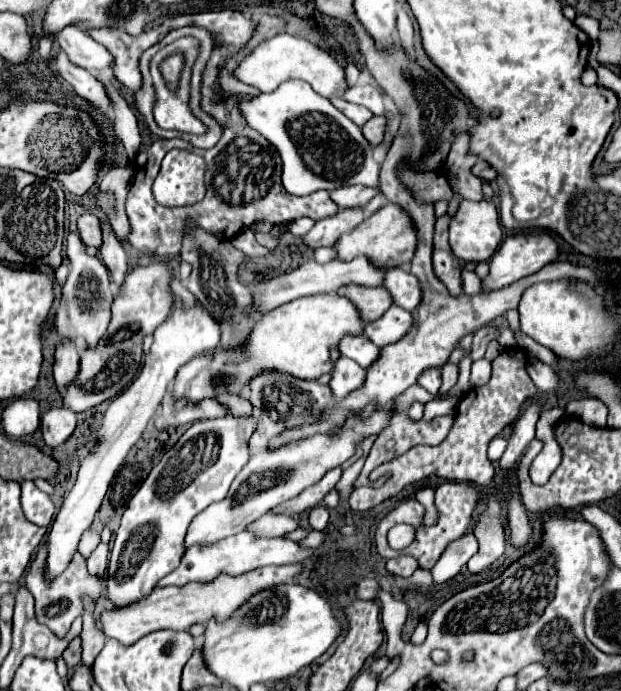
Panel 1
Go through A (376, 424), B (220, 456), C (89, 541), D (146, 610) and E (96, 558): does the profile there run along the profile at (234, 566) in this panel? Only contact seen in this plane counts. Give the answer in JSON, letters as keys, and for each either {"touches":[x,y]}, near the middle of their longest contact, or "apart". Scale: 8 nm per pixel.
{"A":{"touches":[215,542]},"B":{"touches":[172,570]},"C":"apart","D":{"touches":[229,574]},"E":"apart"}

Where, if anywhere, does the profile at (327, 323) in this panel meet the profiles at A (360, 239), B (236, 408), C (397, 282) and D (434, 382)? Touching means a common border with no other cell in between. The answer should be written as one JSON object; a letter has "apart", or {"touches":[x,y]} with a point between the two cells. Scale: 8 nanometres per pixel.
{"A":"apart","B":{"touches":[228,391]},"C":"apart","D":"apart"}

